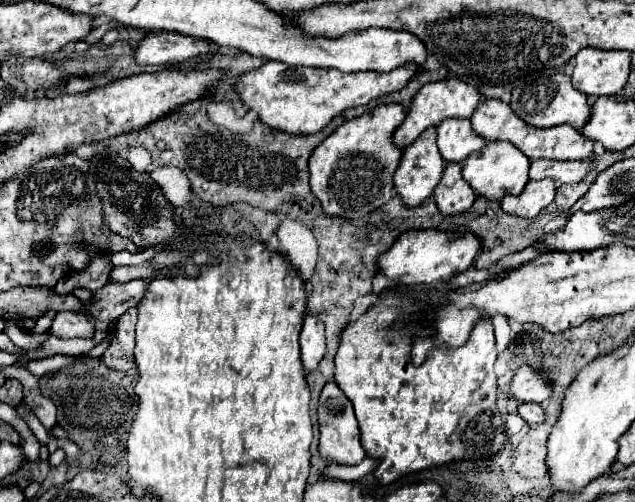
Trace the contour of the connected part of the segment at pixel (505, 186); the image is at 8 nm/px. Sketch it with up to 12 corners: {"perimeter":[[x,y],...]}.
{"perimeter":[[508,141],[466,157],[462,175],[478,195],[522,193],[530,159]]}

